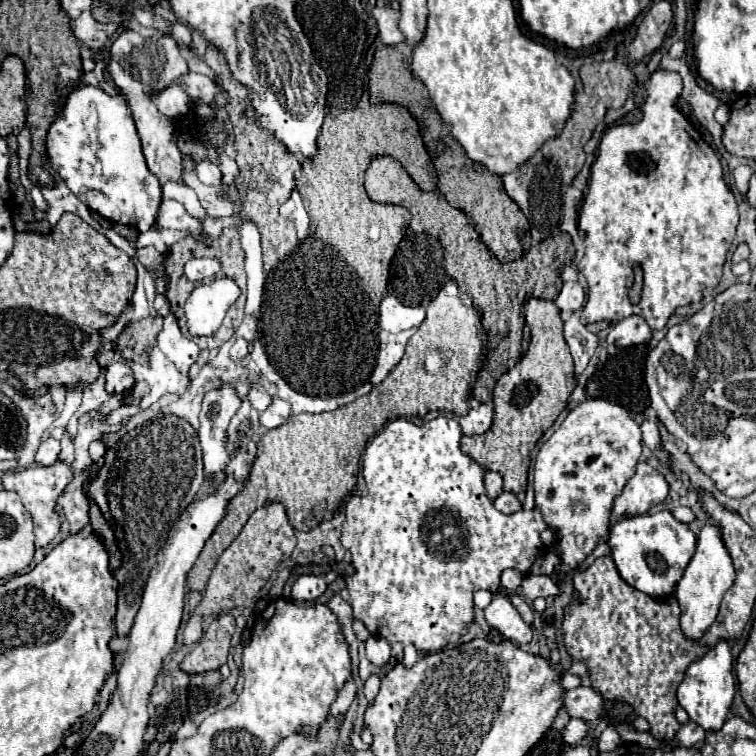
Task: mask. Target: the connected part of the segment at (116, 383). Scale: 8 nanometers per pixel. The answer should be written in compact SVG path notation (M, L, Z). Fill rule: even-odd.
M113 363L107 367L105 375L105 391L109 395L115 393L127 393L133 387L133 371L123 363Z

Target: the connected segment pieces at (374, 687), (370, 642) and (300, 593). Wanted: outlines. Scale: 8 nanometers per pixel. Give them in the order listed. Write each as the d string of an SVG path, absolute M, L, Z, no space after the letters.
M371 675L371 677L367 679L367 683L365 683L365 697L367 697L367 701L369 701L369 703L375 701L377 693L379 693L379 677L377 677L377 675Z
M369 637L365 641L365 649L369 651L369 661L377 667L383 667L387 661L389 661L389 655L391 655L391 647L385 639L381 637Z
M303 575L293 583L291 599L293 601L315 601L317 597L321 597L325 593L325 589L327 589L327 583L323 577Z

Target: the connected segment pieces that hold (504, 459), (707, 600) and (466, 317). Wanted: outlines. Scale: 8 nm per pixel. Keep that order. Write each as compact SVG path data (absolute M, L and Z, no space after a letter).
M529 299L523 307L523 315L527 327L531 329L531 343L523 359L495 385L493 425L483 435L465 435L461 439L461 451L473 457L485 471L501 473L505 491L515 495L527 489L527 471L531 463L529 455L543 433L567 407L567 399L575 387L573 361L563 339L563 321L557 305L545 299Z
M705 525L697 537L697 551L691 557L683 579L675 587L675 597L681 607L681 631L689 641L701 641L707 629L715 623L719 603L725 591L733 585L733 581L735 581L735 569L721 541L721 533L715 525Z
M455 281L445 283L429 303L425 321L409 339L401 363L379 387L329 413L293 415L285 425L267 431L257 441L257 459L247 487L229 503L225 519L209 537L203 553L187 575L187 587L199 593L205 591L219 555L241 533L251 513L263 505L281 503L295 531L309 531L333 519L357 483L363 449L387 421L397 417L423 417L429 411L467 415L477 371L481 371L485 363L485 345L487 333L471 299Z

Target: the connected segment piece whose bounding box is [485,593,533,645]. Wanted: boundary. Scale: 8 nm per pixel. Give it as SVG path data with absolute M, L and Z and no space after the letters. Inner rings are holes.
M493 593L491 605L485 609L485 619L505 639L509 639L517 645L531 643L533 629L529 625L525 625L525 621L517 613L517 609L509 603L509 599L503 593Z

